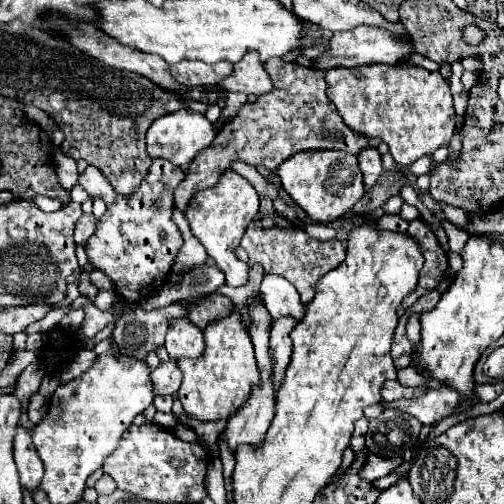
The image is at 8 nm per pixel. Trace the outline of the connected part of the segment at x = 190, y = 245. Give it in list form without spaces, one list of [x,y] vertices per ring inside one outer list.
[[[174,208],[172,220],[178,224],[178,228],[180,228],[182,236],[184,236],[184,246],[180,248],[180,252],[178,252],[178,256],[176,256],[176,262],[174,262],[174,266],[172,266],[172,272],[174,272],[174,274],[184,274],[186,268],[204,264],[208,256],[206,256],[204,246],[202,246],[202,244],[198,242],[198,238],[192,234],[184,212],[180,212],[178,208]]]

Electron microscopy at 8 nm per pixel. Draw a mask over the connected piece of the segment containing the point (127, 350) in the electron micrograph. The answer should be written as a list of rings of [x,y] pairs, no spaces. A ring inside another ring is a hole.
[[[180,302],[152,312],[146,312],[142,308],[136,308],[134,312],[124,310],[114,328],[118,350],[128,358],[146,360],[150,352],[156,352],[160,346],[164,346],[168,320],[180,316],[186,316],[186,310]]]

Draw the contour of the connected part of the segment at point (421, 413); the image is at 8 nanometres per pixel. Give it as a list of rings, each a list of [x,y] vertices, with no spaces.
[[[434,388],[422,392],[422,396],[418,398],[380,402],[380,404],[382,408],[398,408],[414,416],[422,424],[434,424],[452,414],[452,410],[458,406],[458,394],[452,388]]]

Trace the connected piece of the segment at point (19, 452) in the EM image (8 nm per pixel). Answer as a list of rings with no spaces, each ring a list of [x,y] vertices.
[[[16,426],[16,436],[14,436],[14,460],[18,466],[18,474],[20,474],[20,484],[24,488],[28,488],[30,492],[38,488],[40,480],[42,480],[42,460],[30,440],[30,432],[24,426]]]

